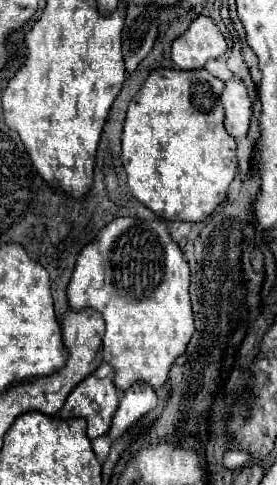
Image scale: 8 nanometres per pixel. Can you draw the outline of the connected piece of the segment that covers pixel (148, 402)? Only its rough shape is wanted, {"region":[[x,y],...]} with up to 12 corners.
{"region":[[155,388],[121,396],[109,436],[121,436],[157,404]]}

